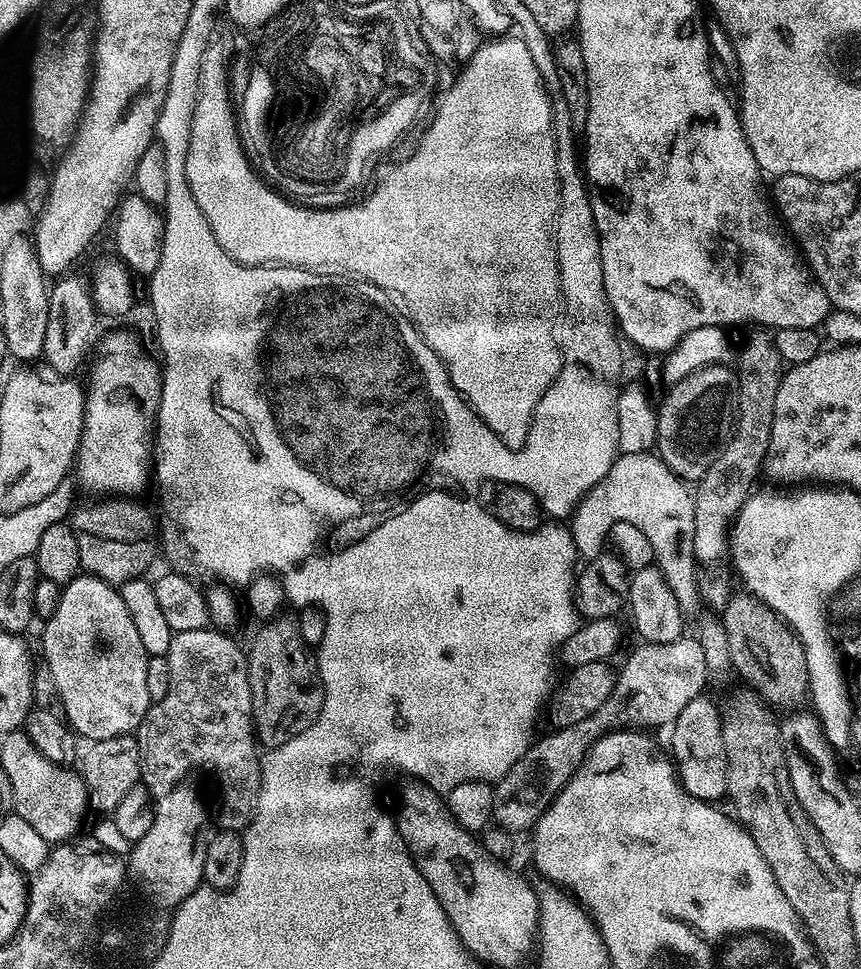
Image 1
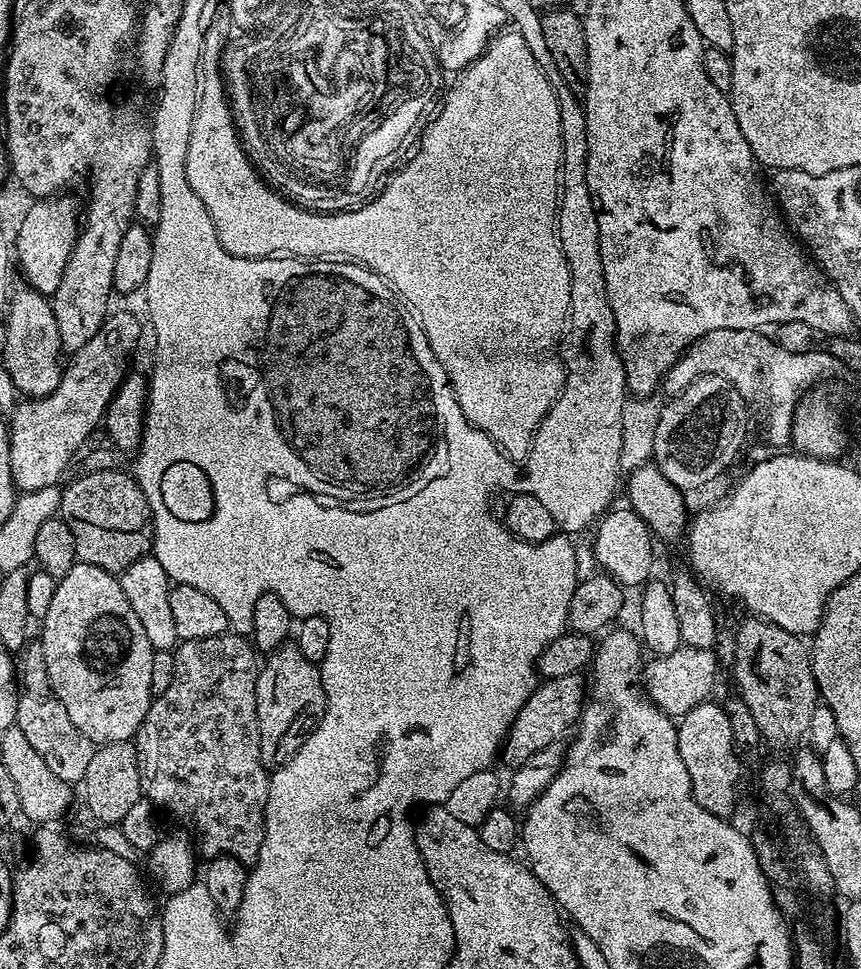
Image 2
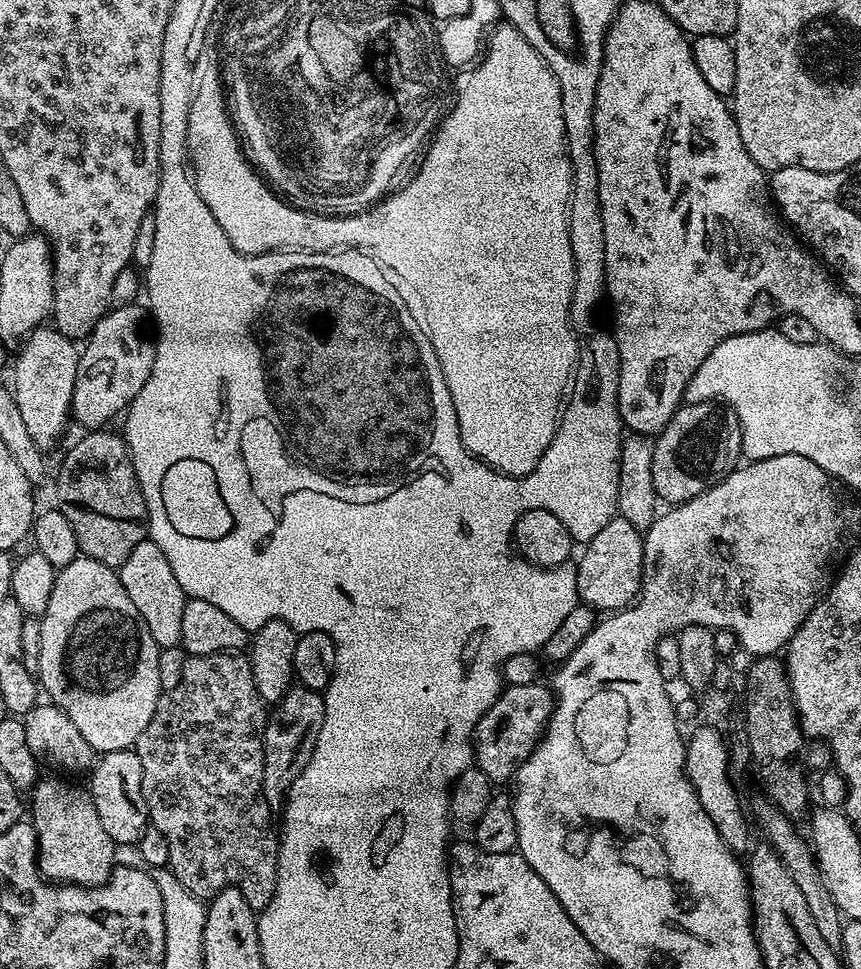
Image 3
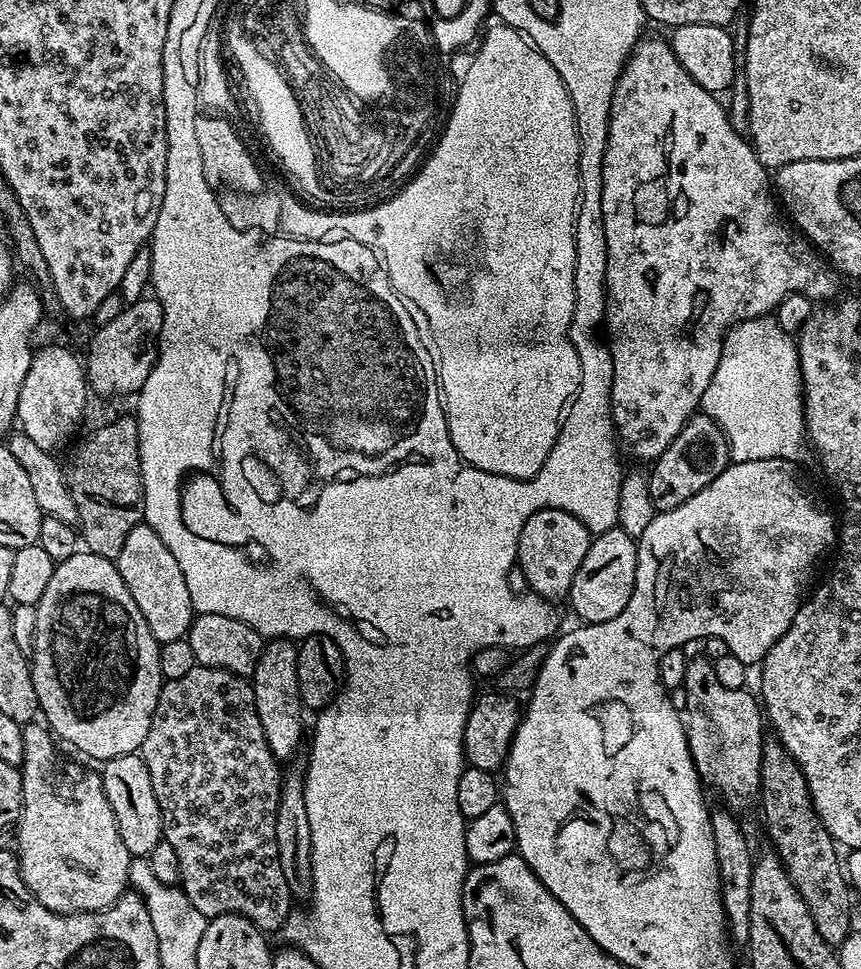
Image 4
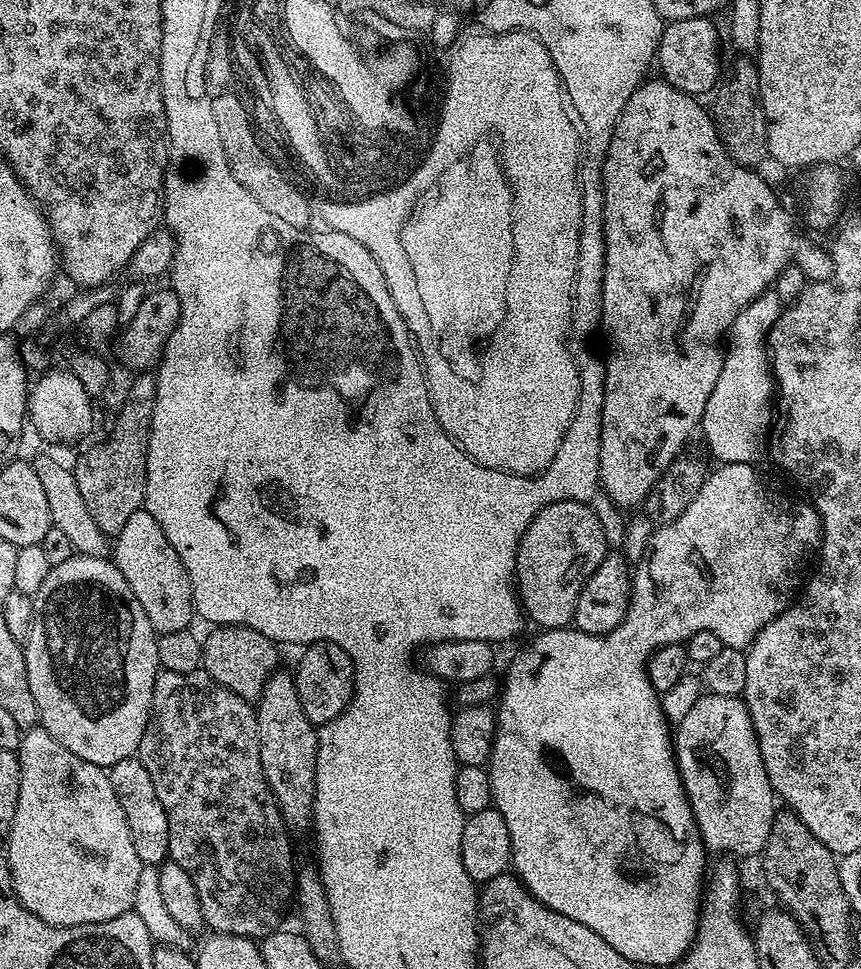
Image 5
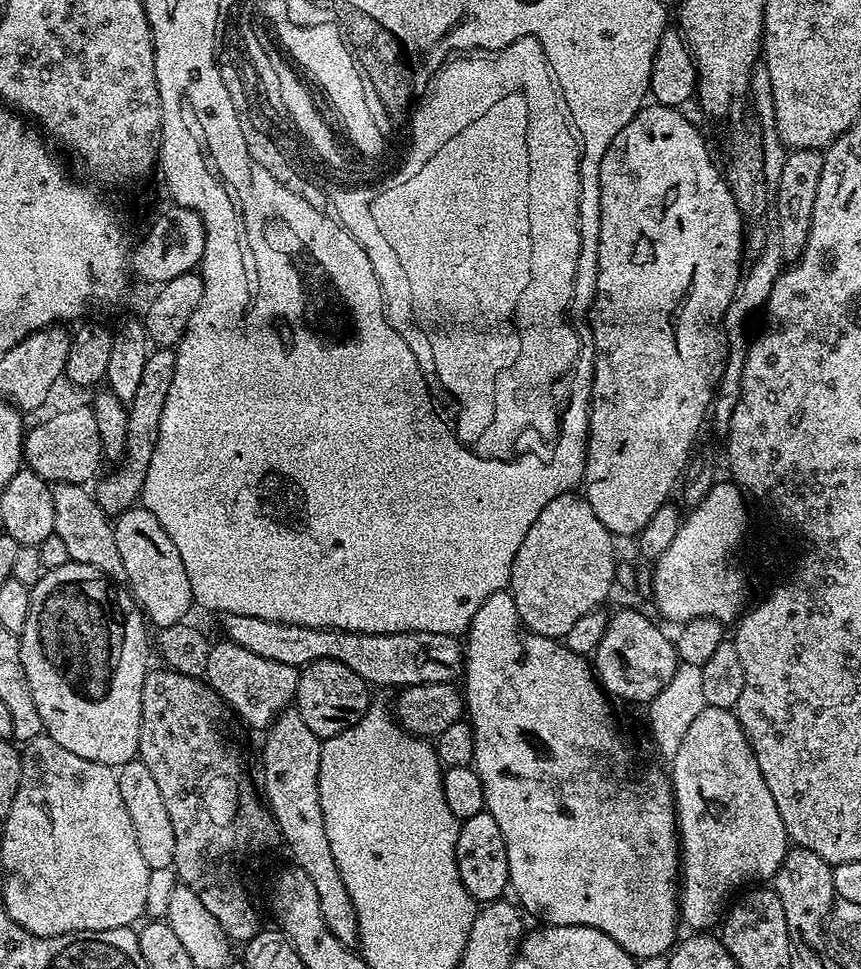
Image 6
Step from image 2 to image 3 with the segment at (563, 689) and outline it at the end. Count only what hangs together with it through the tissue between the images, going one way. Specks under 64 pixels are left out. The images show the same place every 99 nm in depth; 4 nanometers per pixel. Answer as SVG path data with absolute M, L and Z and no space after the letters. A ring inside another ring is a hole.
M547 683L509 684L476 723L472 738L474 764L492 780L493 785L500 786L503 780L511 781L522 762L530 758L544 734L553 703L554 693Z

